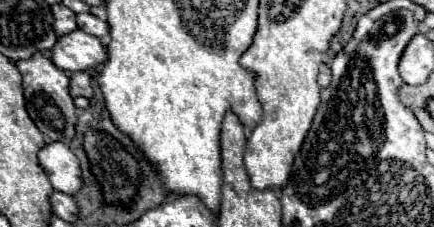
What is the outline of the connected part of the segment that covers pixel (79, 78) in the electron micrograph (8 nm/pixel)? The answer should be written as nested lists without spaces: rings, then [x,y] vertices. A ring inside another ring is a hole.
[[[75,72],[75,74],[71,74],[71,94],[73,96],[85,96],[85,98],[93,96],[91,76],[87,72]]]

